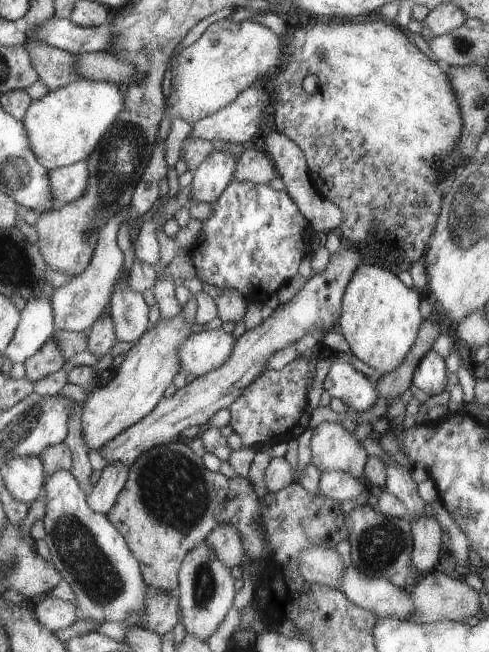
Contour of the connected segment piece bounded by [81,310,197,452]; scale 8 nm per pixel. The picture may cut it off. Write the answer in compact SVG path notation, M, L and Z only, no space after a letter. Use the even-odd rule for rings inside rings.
M193 312L188 315L178 313L172 320L159 320L156 330L144 333L125 354L125 358L116 370L116 376L106 385L99 384L88 389L86 401L82 402L82 437L88 448L98 450L122 431L150 415L164 397L164 391L174 380L182 366L179 364L179 348L194 334L186 322L195 323Z

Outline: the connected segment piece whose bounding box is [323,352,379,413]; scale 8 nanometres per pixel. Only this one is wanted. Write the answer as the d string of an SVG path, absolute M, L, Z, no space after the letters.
M338 354L332 355L332 364L324 380L323 390L328 392L330 398L340 398L346 406L359 413L374 406L379 399L377 390L372 382L361 372L356 372L350 364L340 362Z

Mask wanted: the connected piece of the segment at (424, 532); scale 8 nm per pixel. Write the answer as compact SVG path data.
M425 514L409 520L414 536L411 557L420 576L434 570L439 564L440 553L445 548L446 533L432 515Z

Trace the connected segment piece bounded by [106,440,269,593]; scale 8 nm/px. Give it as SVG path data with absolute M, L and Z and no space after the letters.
M172 440L170 443L160 445L159 447L153 448L147 453L140 455L135 460L134 464L129 468L129 475L124 487L124 490L120 492L112 510L109 510L107 519L116 527L116 530L125 538L127 545L133 552L134 556L139 560L141 573L143 574L143 581L148 587L154 589L164 590L165 593L176 591L179 586L179 568L183 564L183 560L187 558L193 548L196 548L200 543L207 539L207 536L220 525L233 525L240 530L242 546L244 547L245 554L252 558L261 558L267 560L269 566L269 549L267 548L267 540L264 538L263 533L259 530L257 520L259 519L259 512L262 511L260 508L260 500L256 494L251 490L250 482L248 479L237 475L234 478L222 476L222 474L214 474L214 472L208 472L204 466L202 466L202 460L186 446L186 444L180 444Z

